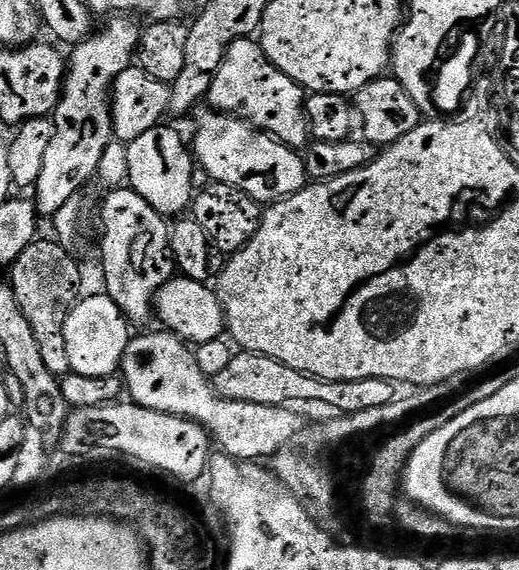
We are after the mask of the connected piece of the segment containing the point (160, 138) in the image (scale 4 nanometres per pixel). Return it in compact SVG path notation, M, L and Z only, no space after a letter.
M161 124L150 128L150 132L145 132L143 136L138 136L138 140L127 143L128 148L128 177L127 185L138 192L159 214L165 216L180 216L191 207L194 197L192 190L192 166L194 170L194 154L187 141L180 139L180 134L176 130L171 130L168 124Z

